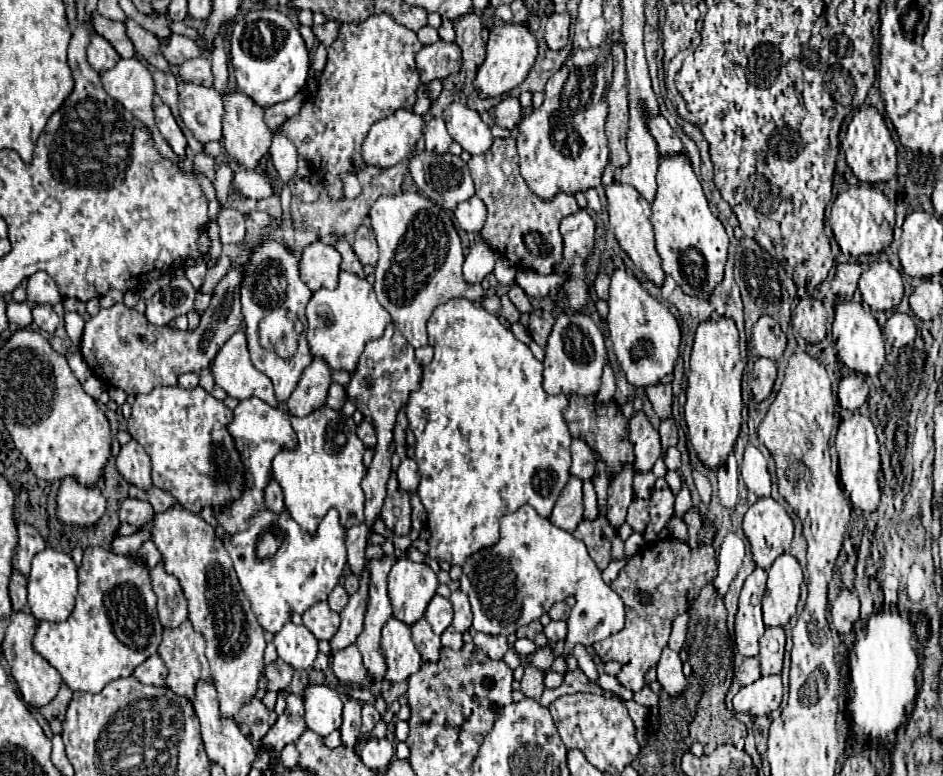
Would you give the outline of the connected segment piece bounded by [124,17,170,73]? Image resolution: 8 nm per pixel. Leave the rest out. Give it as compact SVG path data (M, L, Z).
M130 17L124 21L124 25L126 25L126 33L128 33L128 37L130 37L136 53L138 53L140 57L144 57L144 59L146 59L152 67L156 67L158 71L168 73L168 71L170 71L170 65L168 65L168 61L160 55L160 41L156 39L156 35L150 33L150 31L146 31L146 29L140 27L138 23L134 23Z

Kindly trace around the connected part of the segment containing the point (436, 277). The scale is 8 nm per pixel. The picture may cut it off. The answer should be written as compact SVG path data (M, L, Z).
M406 191L400 195L392 197L380 197L372 209L370 209L370 219L372 219L372 229L376 233L376 241L380 247L380 259L374 271L374 289L378 295L380 305L392 315L392 321L398 325L402 335L408 339L412 347L422 347L428 345L428 333L426 333L426 321L430 313L434 311L436 305L448 303L450 299L459 297L475 301L484 296L491 297L496 294L494 288L484 290L481 284L466 283L462 277L462 243L460 237L452 225L450 215L432 203L428 197L416 193L416 191Z

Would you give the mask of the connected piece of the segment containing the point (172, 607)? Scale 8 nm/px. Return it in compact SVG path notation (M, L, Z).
M158 563L154 569L150 569L152 577L152 589L158 597L158 615L164 627L178 627L186 617L186 597L184 591L174 579L174 575L166 573L162 563Z

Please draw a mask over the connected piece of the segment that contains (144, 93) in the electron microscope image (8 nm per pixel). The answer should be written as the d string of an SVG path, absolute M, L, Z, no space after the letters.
M120 59L118 65L116 65L114 69L106 71L106 73L102 75L102 85L104 85L104 91L106 91L112 99L116 99L118 103L122 103L122 105L124 105L124 107L126 107L136 119L140 119L140 121L150 129L150 133L152 133L152 137L154 137L154 145L156 145L156 149L158 149L164 157L178 161L178 165L184 169L182 161L172 153L172 149L166 145L166 141L160 137L160 133L158 133L156 127L154 127L154 111L152 111L154 81L152 81L150 71L148 71L138 59Z

